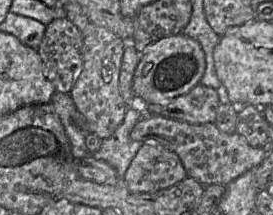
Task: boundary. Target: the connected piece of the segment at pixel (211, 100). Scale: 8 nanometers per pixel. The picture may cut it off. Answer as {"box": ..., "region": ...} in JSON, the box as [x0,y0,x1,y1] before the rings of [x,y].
{"box":[147,83,219,125],"region":[[[199,83],[167,105],[148,104],[147,112],[193,125],[215,124],[219,104],[218,91]]]}

